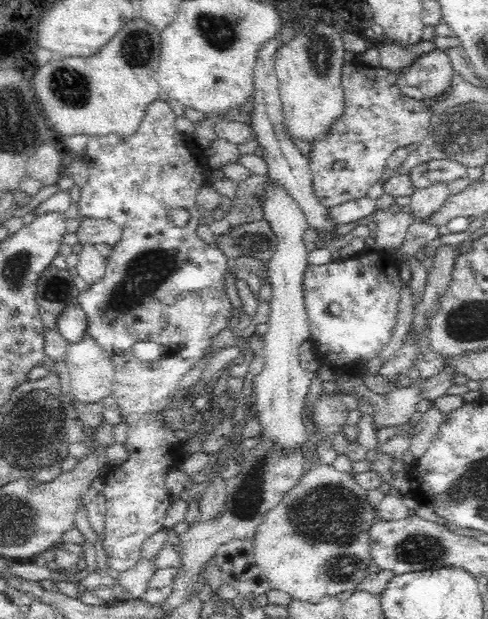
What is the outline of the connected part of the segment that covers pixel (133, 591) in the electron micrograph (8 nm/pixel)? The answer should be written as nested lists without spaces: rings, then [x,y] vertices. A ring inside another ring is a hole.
[[[155,556],[147,557],[147,559],[140,558],[131,569],[120,572],[117,580],[125,590],[123,602],[139,600],[147,591],[151,576],[157,571],[154,559]]]

